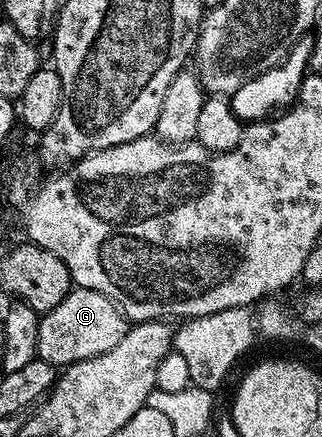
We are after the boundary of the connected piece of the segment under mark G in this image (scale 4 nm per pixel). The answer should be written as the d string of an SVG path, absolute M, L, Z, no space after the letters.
M74 286L53 311L40 316L37 358L47 361L55 368L64 369L73 363L87 361L115 349L131 326L125 314L103 293L95 293L86 287Z

